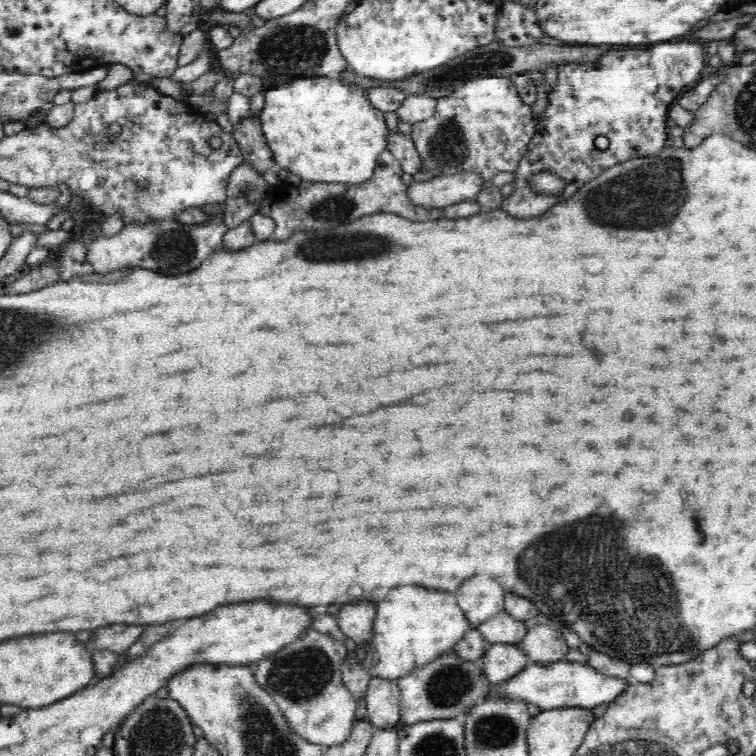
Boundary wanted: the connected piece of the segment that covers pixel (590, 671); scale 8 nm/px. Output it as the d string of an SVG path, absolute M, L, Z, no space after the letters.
M552 662L548 666L542 664L528 664L514 680L508 680L502 686L492 686L490 696L510 696L526 700L528 704L536 704L540 710L556 710L556 708L584 708L592 710L598 704L614 704L628 688L628 678L606 676L598 672L594 666L582 662Z

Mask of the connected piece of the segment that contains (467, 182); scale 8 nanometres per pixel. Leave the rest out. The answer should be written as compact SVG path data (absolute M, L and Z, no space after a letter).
M460 172L448 174L442 178L432 178L430 182L412 182L410 200L416 206L426 208L446 208L474 200L484 186L484 178L478 172Z

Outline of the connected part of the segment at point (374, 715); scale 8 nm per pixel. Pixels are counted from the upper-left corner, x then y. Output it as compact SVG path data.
M372 678L370 688L366 694L366 706L370 724L382 730L398 728L400 726L400 704L402 704L402 690L398 682Z

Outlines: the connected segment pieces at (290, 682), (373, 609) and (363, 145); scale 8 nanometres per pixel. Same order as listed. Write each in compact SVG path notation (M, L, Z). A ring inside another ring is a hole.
M306 628L298 640L282 648L276 656L270 656L254 666L256 684L278 702L290 728L308 744L324 748L340 746L354 730L354 722L358 720L356 700L346 688L342 674L342 664L348 654L350 652L344 642Z
M360 600L344 604L336 614L342 634L354 640L358 646L374 638L374 620L378 614L378 604L374 600Z
M306 78L294 80L286 88L274 88L264 92L266 104L262 114L262 130L266 134L266 142L274 154L276 164L280 168L288 168L292 174L310 180L314 184L348 184L362 186L374 178L374 170L378 166L378 158L388 150L390 130L386 126L386 118L382 110L378 110L364 94L360 86L344 84L342 80L332 78Z

